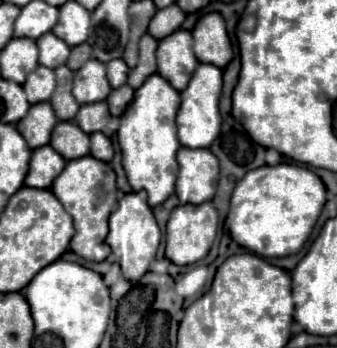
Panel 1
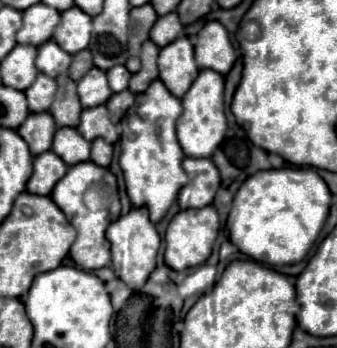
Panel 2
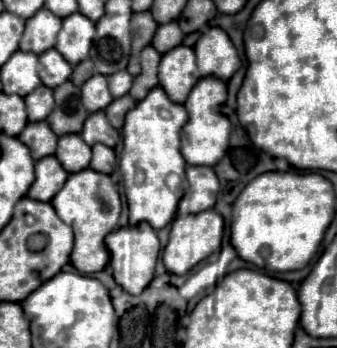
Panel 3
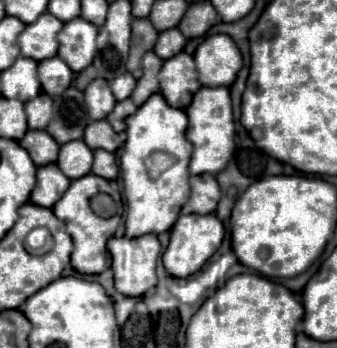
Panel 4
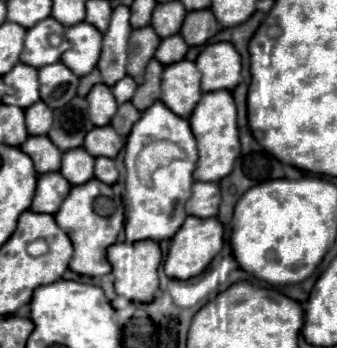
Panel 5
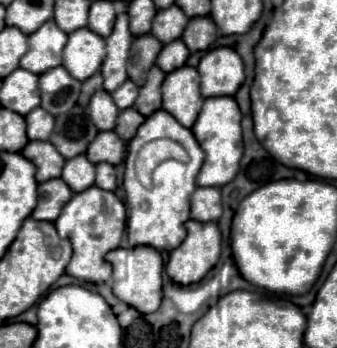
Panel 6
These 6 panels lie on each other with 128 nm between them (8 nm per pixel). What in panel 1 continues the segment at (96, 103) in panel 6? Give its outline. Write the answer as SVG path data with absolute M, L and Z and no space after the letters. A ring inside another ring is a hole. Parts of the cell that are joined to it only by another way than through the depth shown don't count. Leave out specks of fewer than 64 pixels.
M88 60L76 74L74 74L74 90L72 94L80 104L94 104L106 100L110 94L110 84L106 78L106 66L100 60Z

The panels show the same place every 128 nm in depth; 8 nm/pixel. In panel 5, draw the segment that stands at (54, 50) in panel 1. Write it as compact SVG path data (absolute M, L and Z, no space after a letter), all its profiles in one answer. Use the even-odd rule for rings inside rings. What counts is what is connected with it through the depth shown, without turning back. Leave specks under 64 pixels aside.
M62 62L48 64L48 68L40 68L40 98L52 110L64 108L74 96L78 88L78 76L72 74Z

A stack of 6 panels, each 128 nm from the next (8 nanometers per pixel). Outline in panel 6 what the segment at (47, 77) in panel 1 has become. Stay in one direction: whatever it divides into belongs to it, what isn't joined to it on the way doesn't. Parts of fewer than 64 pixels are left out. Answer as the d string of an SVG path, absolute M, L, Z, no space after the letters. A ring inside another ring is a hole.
M34 108L26 116L26 134L30 140L48 140L54 128L54 116L44 112L44 108Z

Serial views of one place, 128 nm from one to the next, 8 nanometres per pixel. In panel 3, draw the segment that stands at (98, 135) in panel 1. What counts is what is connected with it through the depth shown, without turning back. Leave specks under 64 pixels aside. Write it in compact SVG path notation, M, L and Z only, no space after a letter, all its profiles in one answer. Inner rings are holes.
M94 144L92 146L92 162L90 168L102 174L112 174L116 168L116 156L114 150L104 146L104 144Z

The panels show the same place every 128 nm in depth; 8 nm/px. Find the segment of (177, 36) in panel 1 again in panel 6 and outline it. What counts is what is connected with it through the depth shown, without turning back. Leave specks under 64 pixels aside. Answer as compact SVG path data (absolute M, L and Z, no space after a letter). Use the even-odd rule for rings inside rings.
M184 66L166 74L162 88L162 108L170 112L182 126L192 128L204 98L200 94L200 74L196 68Z

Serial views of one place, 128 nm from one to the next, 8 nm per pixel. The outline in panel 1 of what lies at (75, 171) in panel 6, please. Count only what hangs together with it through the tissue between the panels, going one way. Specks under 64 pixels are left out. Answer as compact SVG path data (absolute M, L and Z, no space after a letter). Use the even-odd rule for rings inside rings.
M58 122L52 132L50 146L66 160L74 160L80 156L88 156L90 136L82 132L76 122Z

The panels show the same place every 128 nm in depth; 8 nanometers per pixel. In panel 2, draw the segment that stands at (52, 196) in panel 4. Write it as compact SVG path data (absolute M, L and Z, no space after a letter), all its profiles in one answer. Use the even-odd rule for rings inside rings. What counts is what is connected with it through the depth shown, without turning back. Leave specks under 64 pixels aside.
M52 150L44 152L44 156L34 158L34 174L28 180L28 192L38 196L48 196L56 182L68 172L68 166L56 156Z

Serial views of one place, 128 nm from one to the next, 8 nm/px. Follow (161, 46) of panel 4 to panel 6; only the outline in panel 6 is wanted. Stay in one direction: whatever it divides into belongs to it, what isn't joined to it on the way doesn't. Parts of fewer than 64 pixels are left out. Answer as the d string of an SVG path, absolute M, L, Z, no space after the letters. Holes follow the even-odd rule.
M174 40L172 44L166 44L162 48L162 52L158 54L158 60L156 60L156 66L162 70L162 72L172 72L176 68L182 68L188 60L188 48L182 40Z

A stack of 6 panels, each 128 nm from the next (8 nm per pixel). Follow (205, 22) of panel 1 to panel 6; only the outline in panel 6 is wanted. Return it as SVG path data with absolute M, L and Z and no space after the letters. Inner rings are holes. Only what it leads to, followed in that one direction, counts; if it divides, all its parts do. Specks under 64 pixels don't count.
M214 48L198 64L202 78L200 92L204 98L234 96L244 82L242 58L232 48Z

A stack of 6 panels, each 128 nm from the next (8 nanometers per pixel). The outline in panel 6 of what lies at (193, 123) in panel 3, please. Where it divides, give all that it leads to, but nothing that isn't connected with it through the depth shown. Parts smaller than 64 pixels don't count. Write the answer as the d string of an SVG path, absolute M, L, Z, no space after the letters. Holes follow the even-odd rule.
M218 96L212 100L204 100L204 108L202 108L196 124L192 126L192 132L198 140L198 144L206 152L206 160L196 176L198 186L222 188L224 184L234 180L234 176L240 168L242 152L244 152L240 120L242 120L242 114L240 114L240 108L232 96Z

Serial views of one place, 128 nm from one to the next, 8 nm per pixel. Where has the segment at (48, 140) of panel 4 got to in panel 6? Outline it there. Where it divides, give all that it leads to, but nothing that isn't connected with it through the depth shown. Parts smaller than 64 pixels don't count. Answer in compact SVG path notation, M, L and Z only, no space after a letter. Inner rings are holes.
M28 142L22 150L22 156L30 160L36 166L36 180L46 182L52 178L60 178L60 172L66 164L66 160L52 148L48 142Z

